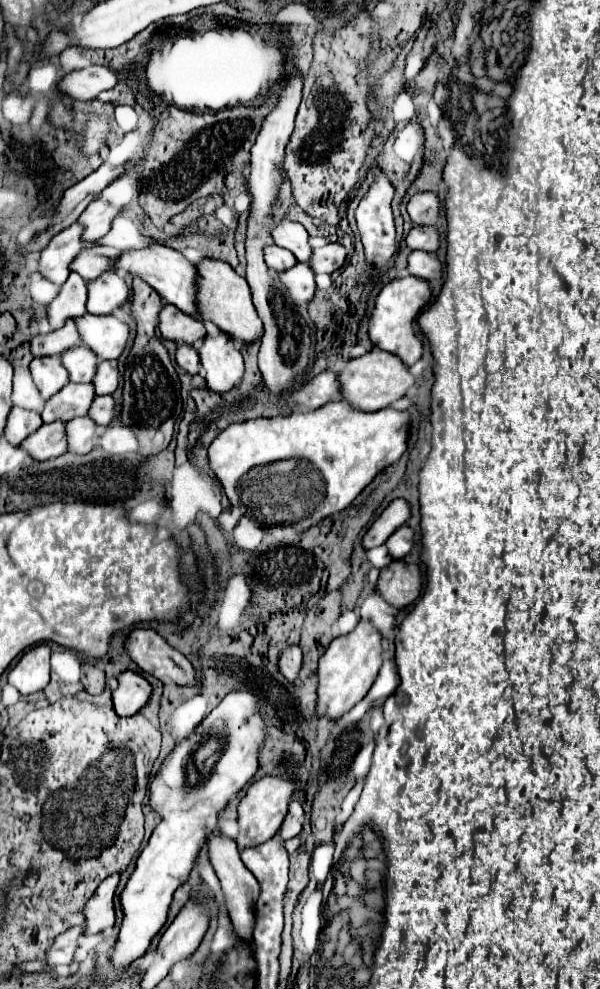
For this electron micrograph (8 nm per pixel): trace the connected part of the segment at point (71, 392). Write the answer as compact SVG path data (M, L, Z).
M68 384L64 390L56 392L52 398L46 400L46 406L42 410L42 420L44 422L68 422L76 416L86 416L88 406L92 404L94 398L94 388L92 384Z

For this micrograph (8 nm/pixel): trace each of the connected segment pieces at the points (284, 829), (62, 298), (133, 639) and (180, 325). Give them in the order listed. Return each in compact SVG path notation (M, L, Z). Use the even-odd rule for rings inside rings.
M292 800L290 806L288 806L288 814L278 830L278 834L288 840L288 838L294 838L300 834L302 830L302 822L304 822L304 810L302 810L302 804L298 800Z
M76 272L68 276L64 286L60 288L58 296L46 306L46 318L52 330L60 328L64 320L84 316L86 312L86 298L88 298L88 282L84 282Z
M134 628L124 642L124 650L140 670L158 680L170 678L178 686L194 684L192 664L152 628Z
M166 304L160 310L158 330L160 330L162 338L174 340L174 342L184 342L184 344L200 342L206 336L206 330L200 320L184 314L182 310L176 310L176 306L172 306L172 304Z

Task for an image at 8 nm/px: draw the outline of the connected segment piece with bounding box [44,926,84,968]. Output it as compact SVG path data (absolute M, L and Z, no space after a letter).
M74 926L72 930L66 930L64 934L56 936L54 944L50 946L50 950L46 952L46 958L44 962L50 966L50 968L56 968L60 964L70 964L74 960L74 952L76 952L76 946L78 946L78 938L82 936L84 928L82 926Z

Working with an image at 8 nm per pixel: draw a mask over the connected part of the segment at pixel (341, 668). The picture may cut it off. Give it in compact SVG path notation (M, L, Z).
M358 622L358 626L346 634L336 638L324 656L318 662L318 700L316 714L328 716L330 720L338 720L350 708L354 708L372 688L378 670L382 666L382 634L370 622Z

